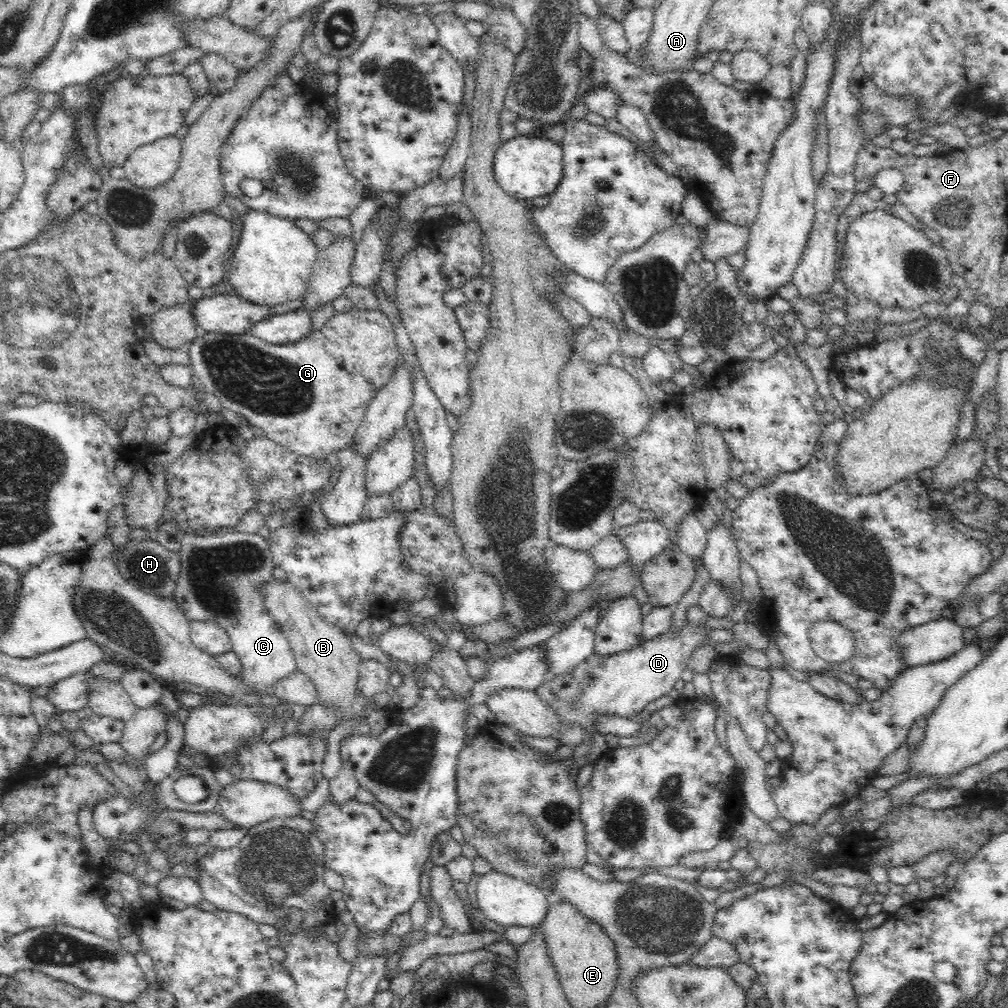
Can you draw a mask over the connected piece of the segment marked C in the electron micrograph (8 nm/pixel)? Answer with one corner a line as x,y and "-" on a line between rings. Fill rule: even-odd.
218,532
214,535
193,535
185,533
179,552
181,569
172,599
177,602
184,616
190,621
215,620
231,638
231,650
240,659
242,672
238,679
244,683
244,695
256,695
261,700
264,695
273,694
273,686
297,669
288,639
270,617
262,603
258,586
272,580
274,559
267,540
258,533

